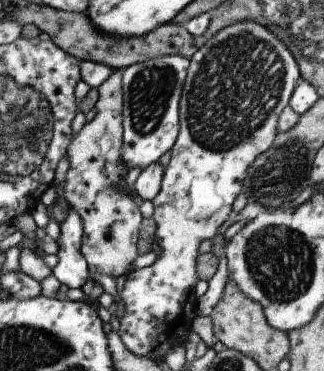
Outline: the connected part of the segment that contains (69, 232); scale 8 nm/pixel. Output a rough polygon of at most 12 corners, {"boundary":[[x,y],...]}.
{"boundary":[[70,208],[60,223],[58,265],[52,274],[68,288],[91,277],[81,251],[82,219]]}

